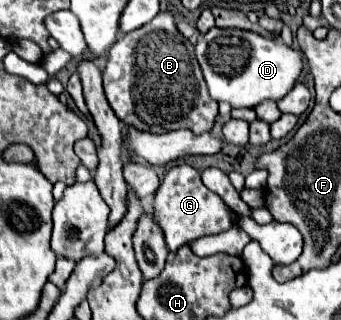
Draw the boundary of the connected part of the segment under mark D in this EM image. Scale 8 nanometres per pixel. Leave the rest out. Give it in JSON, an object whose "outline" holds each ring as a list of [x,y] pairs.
{"outline":[[[212,28],[210,32],[202,34],[196,44],[196,58],[200,62],[200,68],[204,72],[210,96],[216,102],[230,102],[232,108],[254,108],[256,104],[264,100],[280,100],[286,92],[294,88],[294,84],[300,78],[302,72],[302,52],[286,46],[282,40],[264,38],[252,30],[240,30],[240,28]]]}

